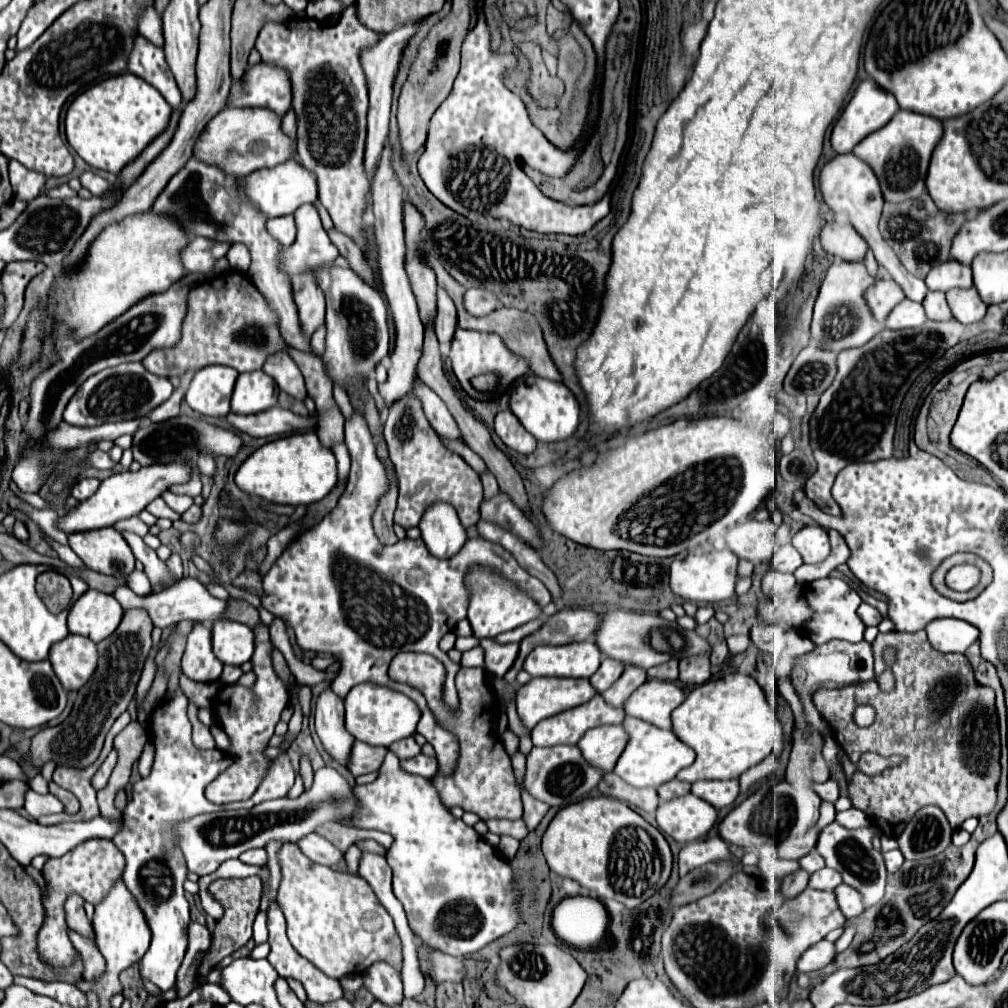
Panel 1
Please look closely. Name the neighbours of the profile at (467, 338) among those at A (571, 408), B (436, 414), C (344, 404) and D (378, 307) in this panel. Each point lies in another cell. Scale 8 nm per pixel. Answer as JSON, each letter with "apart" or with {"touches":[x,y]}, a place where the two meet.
{"A":{"touches":[519,380]},"B":"apart","C":"apart","D":"apart"}

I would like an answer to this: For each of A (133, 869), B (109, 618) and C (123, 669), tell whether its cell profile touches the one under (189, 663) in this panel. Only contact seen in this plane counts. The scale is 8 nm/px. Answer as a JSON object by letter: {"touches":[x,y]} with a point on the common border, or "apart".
{"A":{"touches":[182,654]},"B":"apart","C":"apart"}

